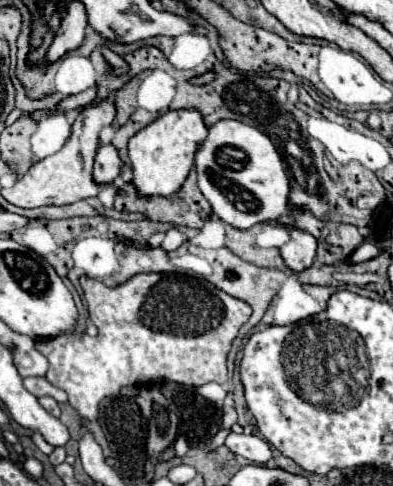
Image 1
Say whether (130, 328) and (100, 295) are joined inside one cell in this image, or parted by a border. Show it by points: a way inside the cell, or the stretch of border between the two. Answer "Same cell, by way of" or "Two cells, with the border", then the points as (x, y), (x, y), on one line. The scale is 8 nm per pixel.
Same cell, by way of (120, 316), (114, 302)

